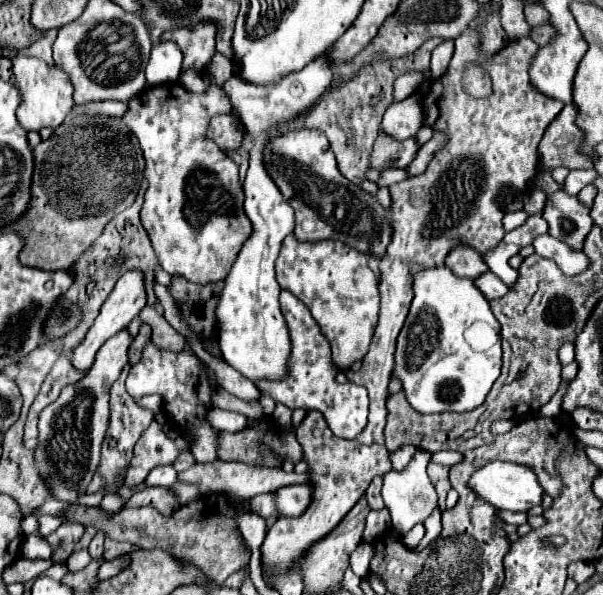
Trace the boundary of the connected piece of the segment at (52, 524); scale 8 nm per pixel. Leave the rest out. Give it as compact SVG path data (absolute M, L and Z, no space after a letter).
M42 515L42 517L38 519L38 523L40 523L40 533L42 533L44 537L48 537L48 535L54 533L62 523L66 523L66 519L64 519L64 517Z

